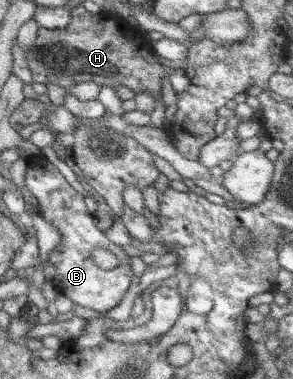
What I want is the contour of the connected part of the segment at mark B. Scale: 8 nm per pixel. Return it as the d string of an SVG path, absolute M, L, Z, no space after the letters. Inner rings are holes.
M41 159L39 165L33 163L31 167L25 168L23 185L37 200L39 217L59 231L58 244L63 243L61 252L56 251L54 247L47 258L47 263L52 265L54 271L52 285L70 299L73 305L87 307L103 314L116 313L116 306L133 275L129 265L130 256L125 254L120 246L107 240L104 231L97 229L92 213L89 213L84 205L84 197L65 182L55 167ZM97 248L114 253L120 258L120 264L115 269L99 269L91 259L91 252Z

